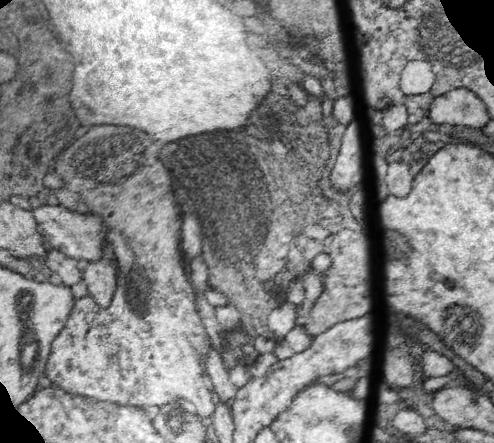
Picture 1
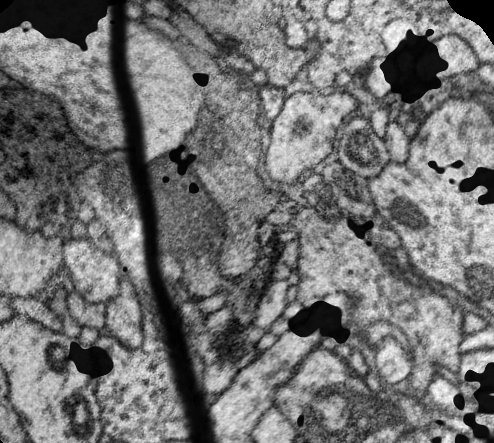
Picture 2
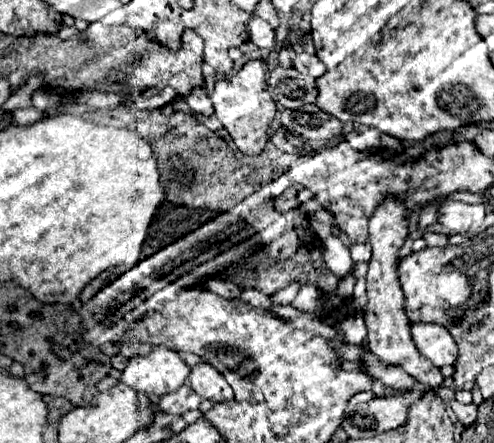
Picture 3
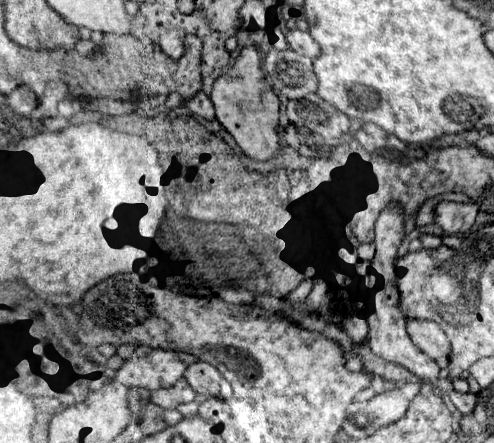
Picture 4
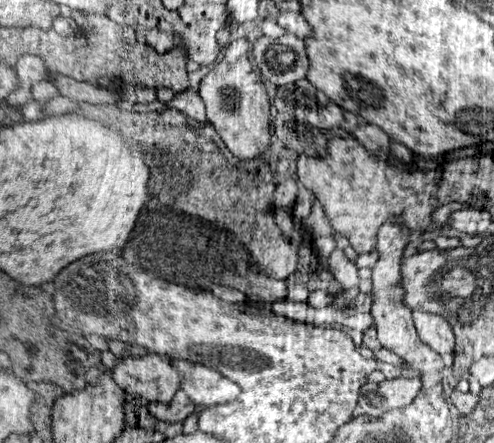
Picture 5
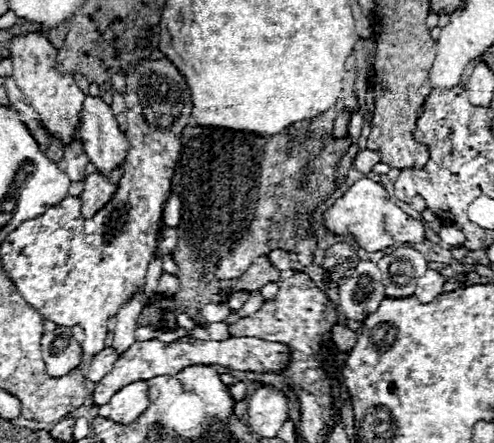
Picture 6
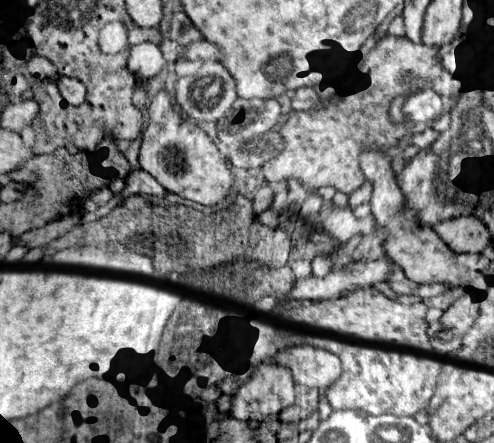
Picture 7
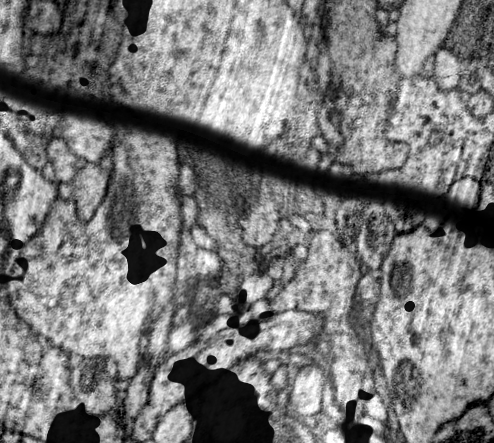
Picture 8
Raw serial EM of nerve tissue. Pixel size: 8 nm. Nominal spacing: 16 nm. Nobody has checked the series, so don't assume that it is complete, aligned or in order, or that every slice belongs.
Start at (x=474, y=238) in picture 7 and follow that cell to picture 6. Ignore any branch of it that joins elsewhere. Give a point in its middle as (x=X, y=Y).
(x=128, y=405)

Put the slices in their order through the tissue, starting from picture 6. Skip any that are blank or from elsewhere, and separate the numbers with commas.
6, 1, 8, 3, 4, 2, 5, 7

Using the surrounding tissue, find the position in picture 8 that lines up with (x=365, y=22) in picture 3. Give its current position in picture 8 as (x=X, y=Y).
(x=482, y=264)

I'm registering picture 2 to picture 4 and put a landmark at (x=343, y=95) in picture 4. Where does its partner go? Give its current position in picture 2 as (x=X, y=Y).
(x=391, y=201)

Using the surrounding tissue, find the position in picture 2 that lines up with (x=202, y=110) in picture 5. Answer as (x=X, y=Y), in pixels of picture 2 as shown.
(x=275, y=113)

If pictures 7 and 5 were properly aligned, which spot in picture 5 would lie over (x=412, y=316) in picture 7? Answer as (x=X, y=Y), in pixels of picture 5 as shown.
(x=360, y=367)

